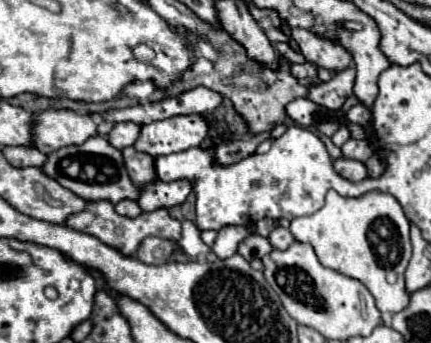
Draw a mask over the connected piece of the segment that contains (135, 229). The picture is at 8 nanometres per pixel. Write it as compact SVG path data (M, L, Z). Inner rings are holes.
M87 201L85 209L79 211L79 213L73 213L67 217L65 221L71 229L75 231L81 231L81 233L89 233L93 237L97 237L99 241L103 241L105 245L117 249L121 255L125 257L133 257L141 245L141 241L149 235L155 235L155 237L163 237L163 239L169 239L169 241L179 241L181 239L181 221L173 219L169 215L167 209L155 209L151 213L141 213L139 217L135 219L129 219L129 217L123 217L115 211L115 205L111 205L111 201Z

